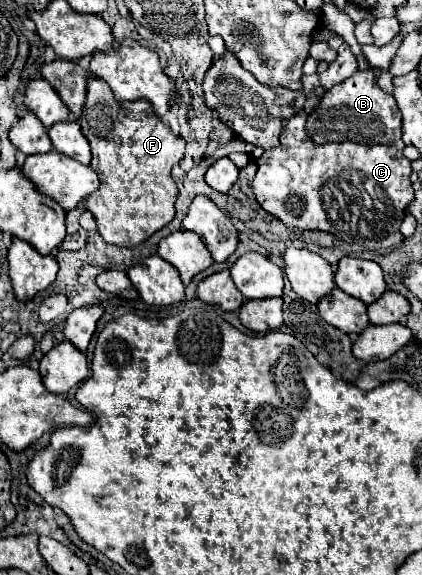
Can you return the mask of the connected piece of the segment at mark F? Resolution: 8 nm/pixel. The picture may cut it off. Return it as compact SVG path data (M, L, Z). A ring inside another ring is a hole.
M90 76L88 80L88 96L80 116L80 126L90 142L92 156L98 160L96 170L100 176L100 188L88 196L86 208L92 212L98 224L98 232L106 244L120 248L138 246L174 218L174 202L178 192L170 170L182 160L186 142L180 136L174 136L172 130L162 124L162 120L152 112L152 106L146 100L118 102L110 86L106 86L104 80L98 80L94 76Z

